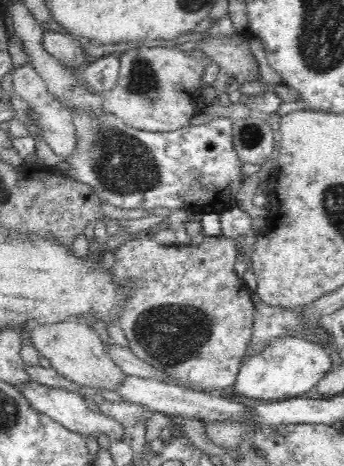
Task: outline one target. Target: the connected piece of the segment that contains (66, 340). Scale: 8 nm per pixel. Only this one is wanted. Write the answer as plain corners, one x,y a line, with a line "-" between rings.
77,320
33,329
32,343
41,355
51,361
51,367
79,385
120,393
129,377
129,374
113,359
101,338

